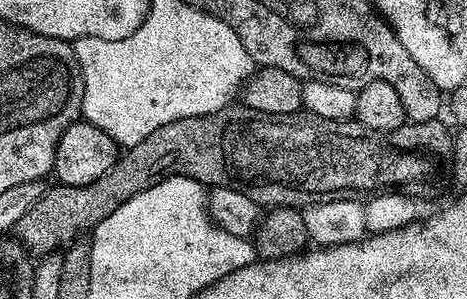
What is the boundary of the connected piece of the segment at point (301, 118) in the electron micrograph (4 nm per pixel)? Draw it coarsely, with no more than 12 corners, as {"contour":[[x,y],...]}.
{"contour":[[245,105],[177,119],[92,185],[54,185],[17,242],[55,254],[163,179],[259,208],[423,197],[451,151]]}

